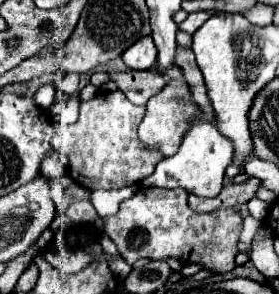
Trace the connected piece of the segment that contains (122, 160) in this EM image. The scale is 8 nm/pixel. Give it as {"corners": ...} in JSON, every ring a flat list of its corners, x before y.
{"corners":[[119,89,105,95,99,93,91,101,81,103,79,119,67,129,59,131,53,139,53,147,67,157,77,185,89,191,121,189,143,181,155,171,155,165,163,159,163,153,147,149,139,141,137,127,143,119,143,113,145,107,133,105]]}

